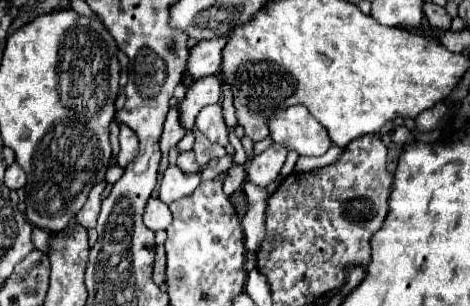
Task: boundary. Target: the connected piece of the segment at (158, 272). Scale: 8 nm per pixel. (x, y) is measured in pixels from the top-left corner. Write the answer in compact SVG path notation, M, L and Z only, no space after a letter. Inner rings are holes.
M157 246L155 248L155 262L153 262L153 282L163 284L165 282L165 248Z

